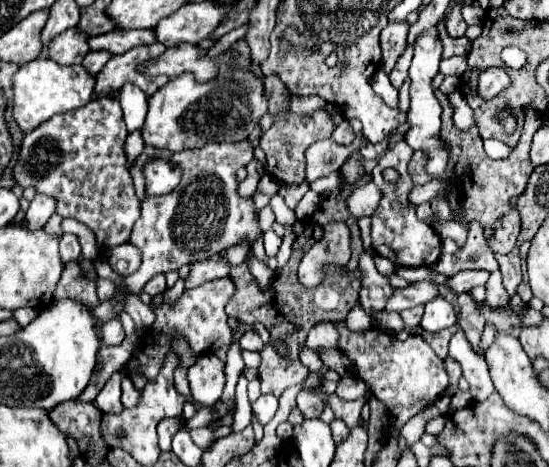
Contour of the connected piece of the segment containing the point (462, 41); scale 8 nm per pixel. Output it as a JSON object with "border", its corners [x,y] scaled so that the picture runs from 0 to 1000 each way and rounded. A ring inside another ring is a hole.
{"border":[[[800,49],[800,71],[803,71],[803,88],[807,88],[807,126],[811,122],[825,122],[825,118],[851,118],[858,105],[858,88],[851,79],[814,79],[811,71],[811,49]]]}

